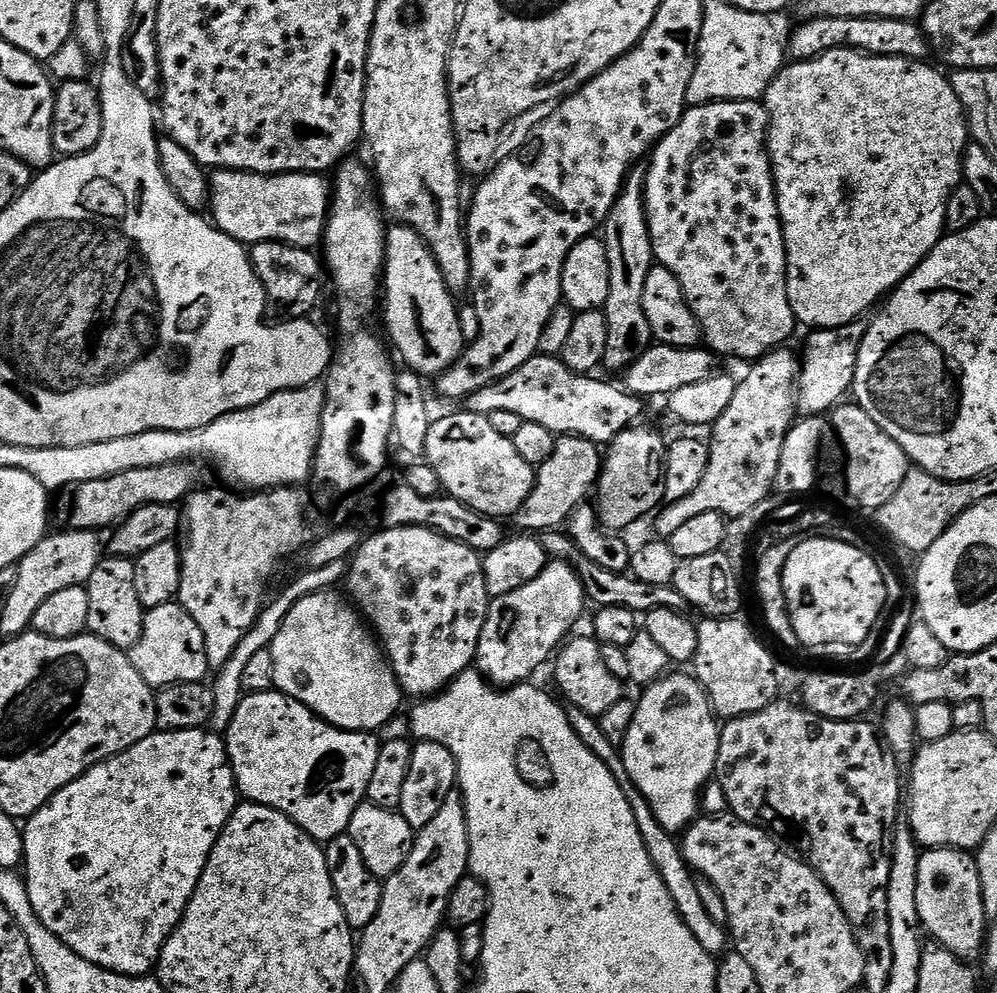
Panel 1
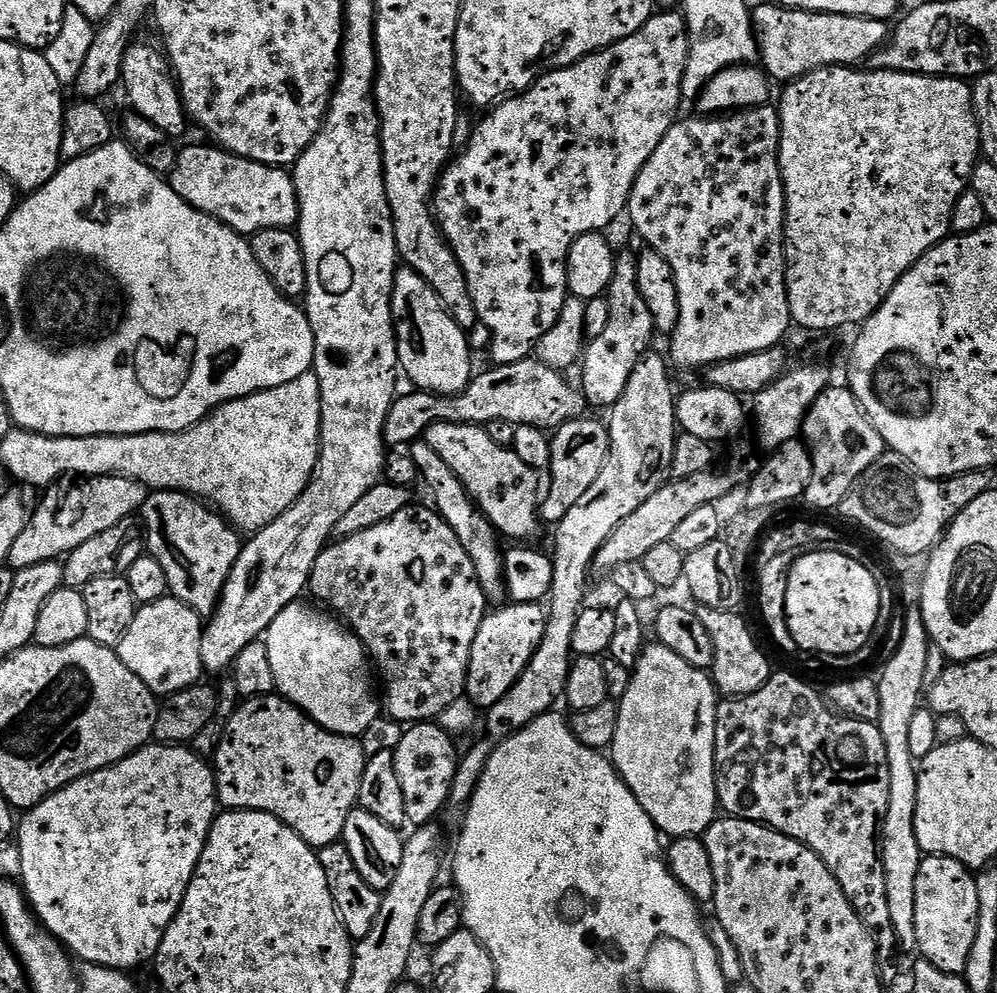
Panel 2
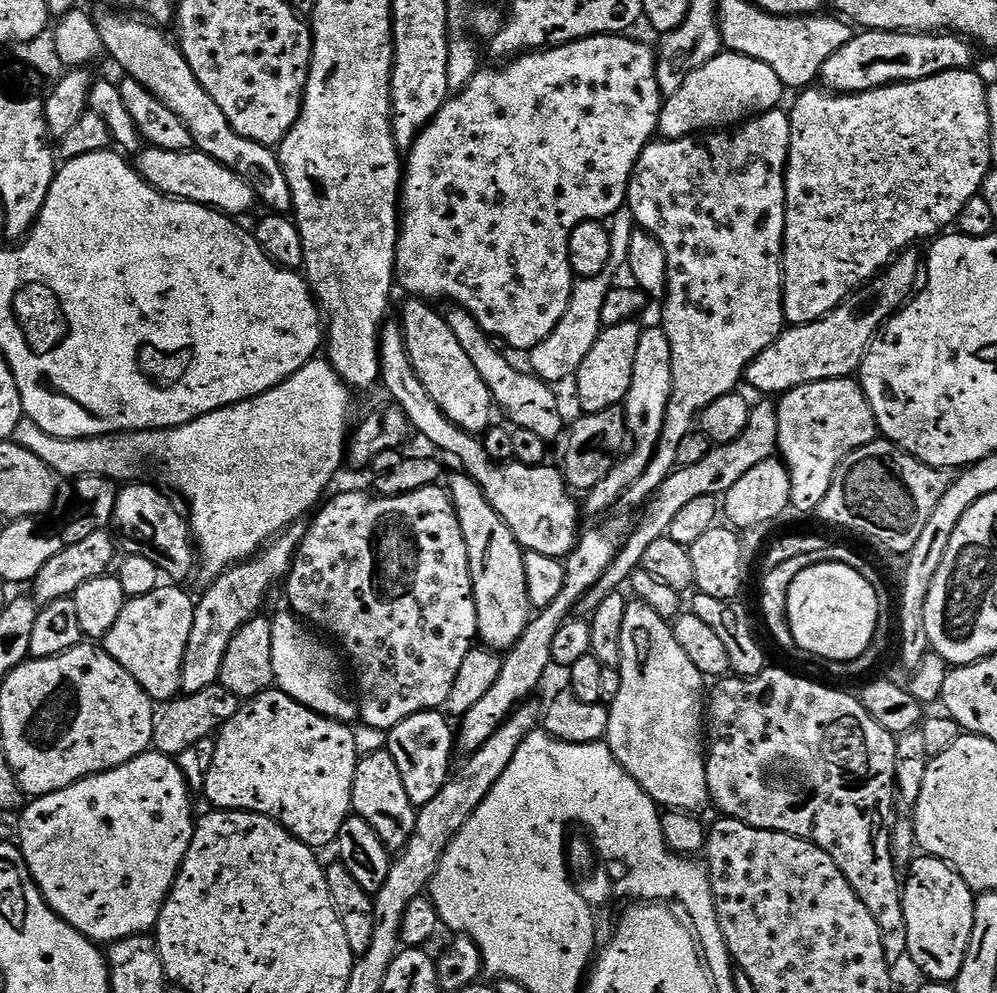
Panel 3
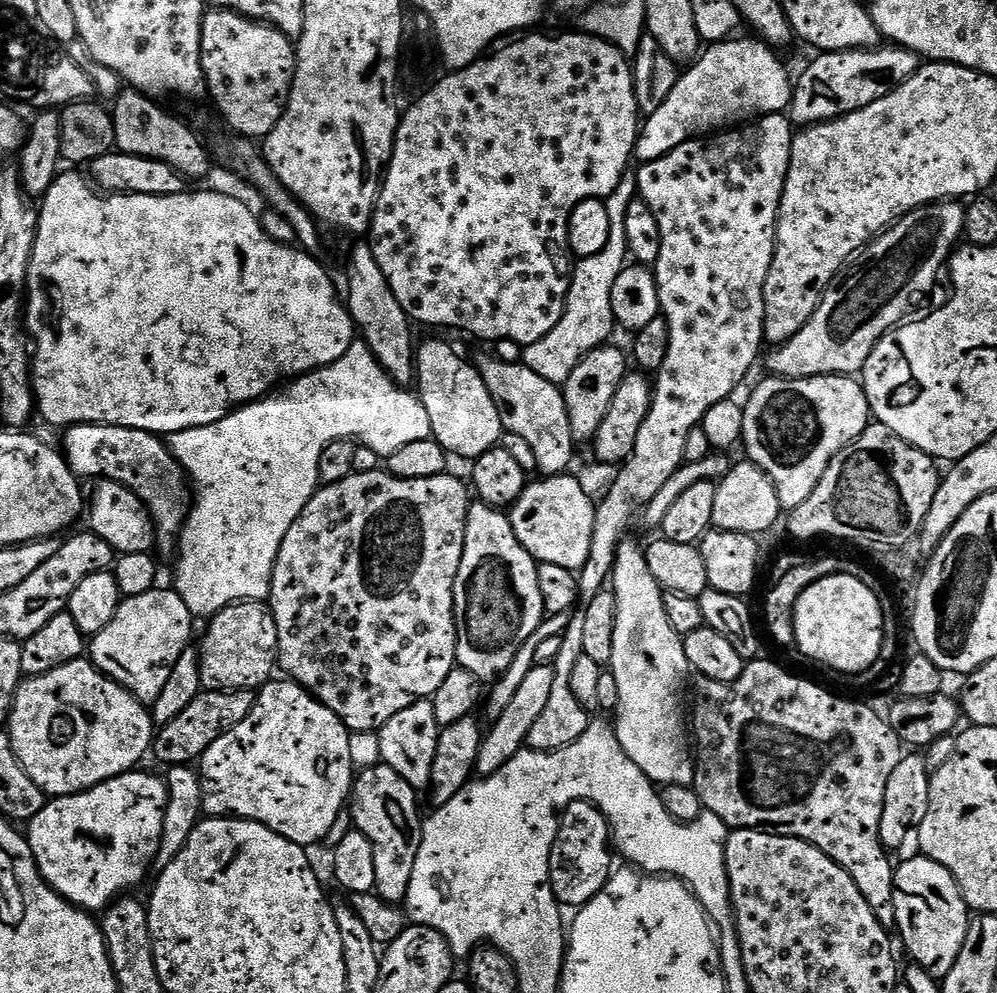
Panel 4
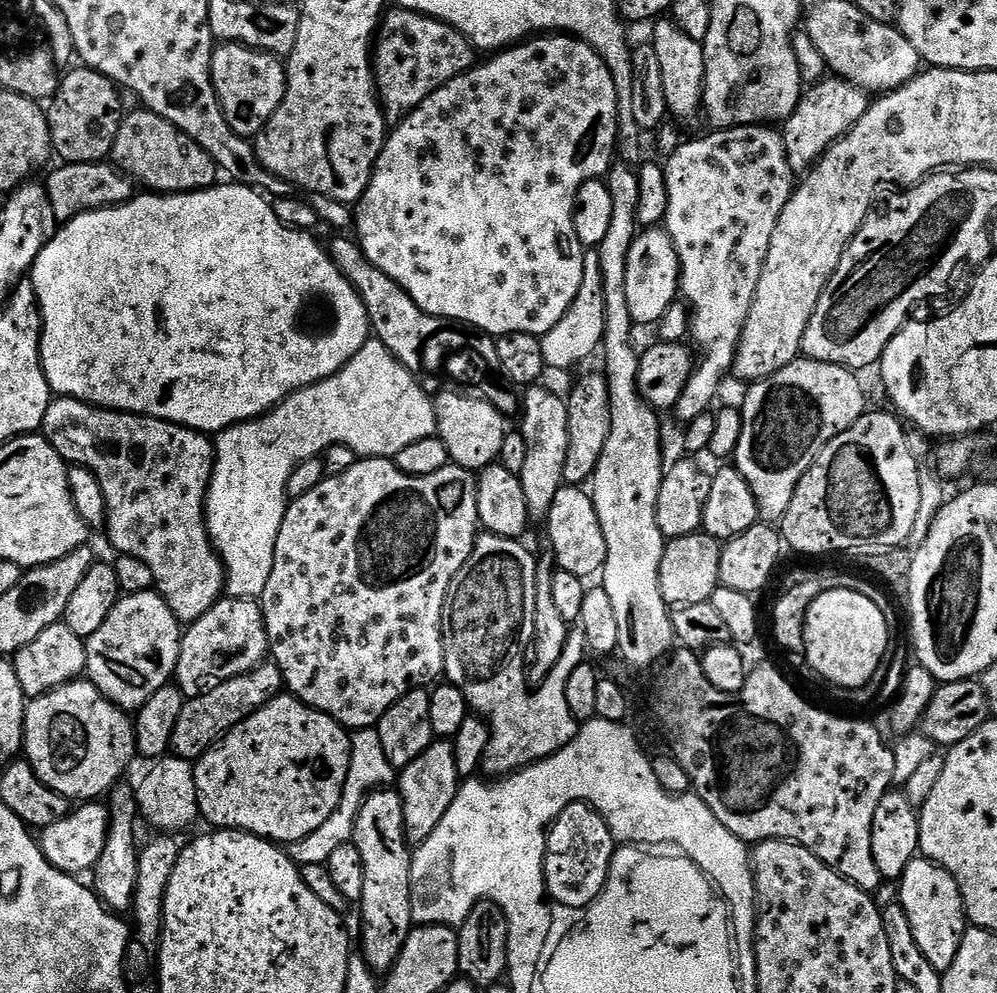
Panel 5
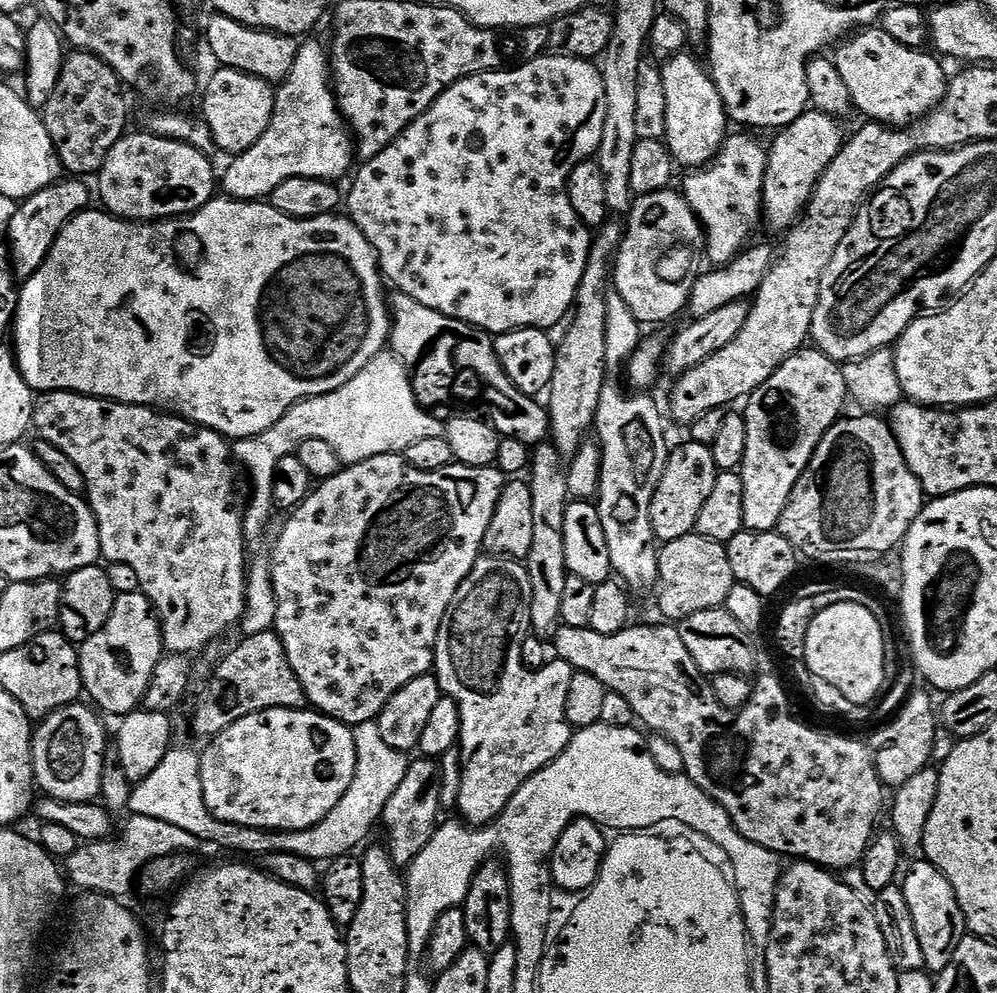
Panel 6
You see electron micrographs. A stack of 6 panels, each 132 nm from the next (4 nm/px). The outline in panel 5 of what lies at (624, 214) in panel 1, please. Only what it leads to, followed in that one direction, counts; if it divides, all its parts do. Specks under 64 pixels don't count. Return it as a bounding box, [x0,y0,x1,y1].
[564,372,610,486]

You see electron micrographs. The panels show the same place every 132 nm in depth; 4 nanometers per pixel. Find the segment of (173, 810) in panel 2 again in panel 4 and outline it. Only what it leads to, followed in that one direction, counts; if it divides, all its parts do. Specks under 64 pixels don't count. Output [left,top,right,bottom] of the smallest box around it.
[26,771,168,914]

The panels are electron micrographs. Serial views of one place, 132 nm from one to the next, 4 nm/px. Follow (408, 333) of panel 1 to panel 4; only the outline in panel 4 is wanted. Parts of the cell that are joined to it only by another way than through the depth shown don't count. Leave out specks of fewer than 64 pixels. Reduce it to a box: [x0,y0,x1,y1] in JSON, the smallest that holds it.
[416,340,505,462]

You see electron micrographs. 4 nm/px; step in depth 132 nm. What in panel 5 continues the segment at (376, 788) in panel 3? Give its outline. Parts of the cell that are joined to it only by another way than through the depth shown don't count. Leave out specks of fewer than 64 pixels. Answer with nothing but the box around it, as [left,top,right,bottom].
[350,787,412,974]

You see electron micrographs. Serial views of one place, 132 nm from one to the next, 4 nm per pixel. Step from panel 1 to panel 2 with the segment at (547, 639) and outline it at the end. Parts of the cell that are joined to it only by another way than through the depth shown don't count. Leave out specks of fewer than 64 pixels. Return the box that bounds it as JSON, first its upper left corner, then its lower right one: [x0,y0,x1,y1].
[464,603,548,710]

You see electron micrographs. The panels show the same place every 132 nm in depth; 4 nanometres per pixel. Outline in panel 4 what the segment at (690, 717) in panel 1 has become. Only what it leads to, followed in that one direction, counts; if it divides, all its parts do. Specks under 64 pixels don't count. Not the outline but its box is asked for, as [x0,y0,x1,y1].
[610,542,698,786]

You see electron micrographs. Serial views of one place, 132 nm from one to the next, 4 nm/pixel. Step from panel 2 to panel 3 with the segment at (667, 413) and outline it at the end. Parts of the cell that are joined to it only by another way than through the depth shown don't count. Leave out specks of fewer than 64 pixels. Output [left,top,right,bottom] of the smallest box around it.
[582,327,671,516]

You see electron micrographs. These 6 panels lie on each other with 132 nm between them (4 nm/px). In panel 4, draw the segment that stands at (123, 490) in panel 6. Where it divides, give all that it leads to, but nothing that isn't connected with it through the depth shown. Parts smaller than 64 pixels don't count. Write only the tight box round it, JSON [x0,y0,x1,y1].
[62,424,194,551]

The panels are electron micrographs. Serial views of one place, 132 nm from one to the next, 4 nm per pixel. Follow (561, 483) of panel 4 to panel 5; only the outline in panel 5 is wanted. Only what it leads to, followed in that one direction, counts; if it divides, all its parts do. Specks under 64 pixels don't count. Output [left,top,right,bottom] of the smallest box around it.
[546,486,606,578]

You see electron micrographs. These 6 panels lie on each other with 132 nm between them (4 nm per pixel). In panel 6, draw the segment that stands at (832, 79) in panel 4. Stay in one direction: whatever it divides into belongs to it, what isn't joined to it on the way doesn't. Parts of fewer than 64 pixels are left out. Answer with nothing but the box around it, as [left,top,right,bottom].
[762,110,846,233]

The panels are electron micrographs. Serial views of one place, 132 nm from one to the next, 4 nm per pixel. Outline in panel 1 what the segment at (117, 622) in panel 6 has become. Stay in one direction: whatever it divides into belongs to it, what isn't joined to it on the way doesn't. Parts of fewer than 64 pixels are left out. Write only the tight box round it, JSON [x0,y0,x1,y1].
[130,602,210,690]

